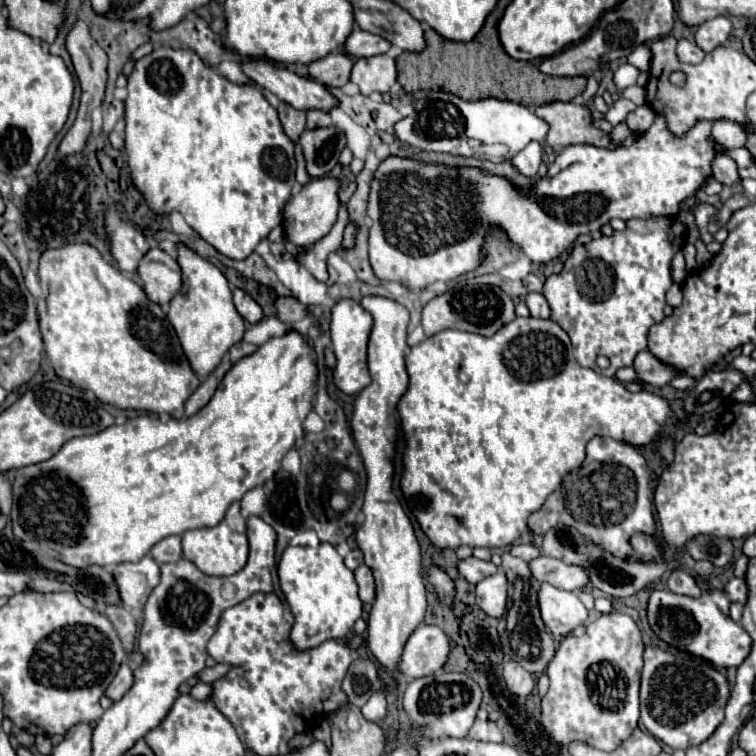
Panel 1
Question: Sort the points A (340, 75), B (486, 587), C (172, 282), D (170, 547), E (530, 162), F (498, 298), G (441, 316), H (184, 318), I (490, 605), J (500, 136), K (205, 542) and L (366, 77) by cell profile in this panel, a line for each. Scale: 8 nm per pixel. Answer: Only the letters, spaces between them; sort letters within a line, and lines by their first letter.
A
B I
C
D
E
F G
H
J
K
L

